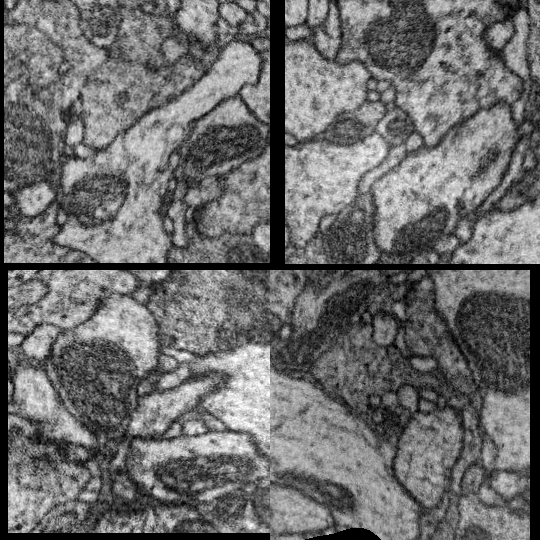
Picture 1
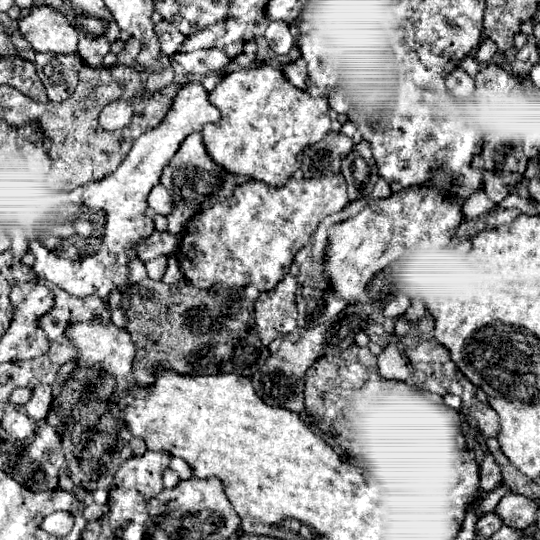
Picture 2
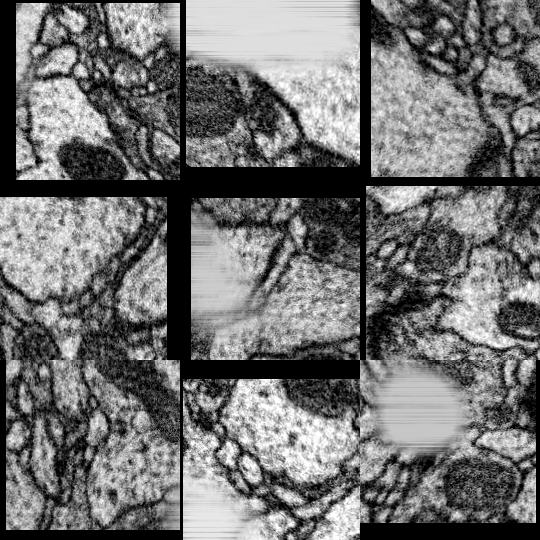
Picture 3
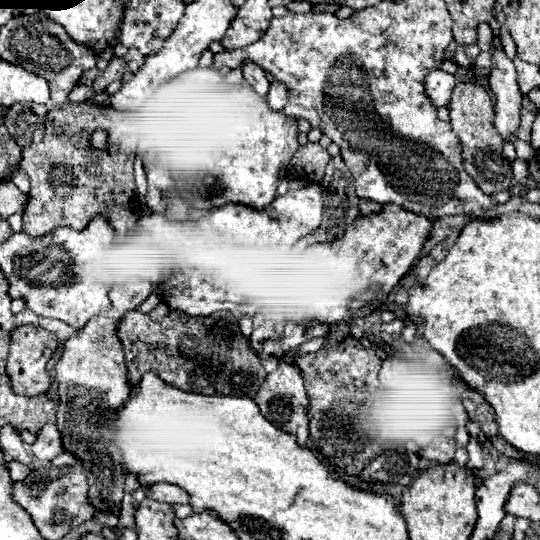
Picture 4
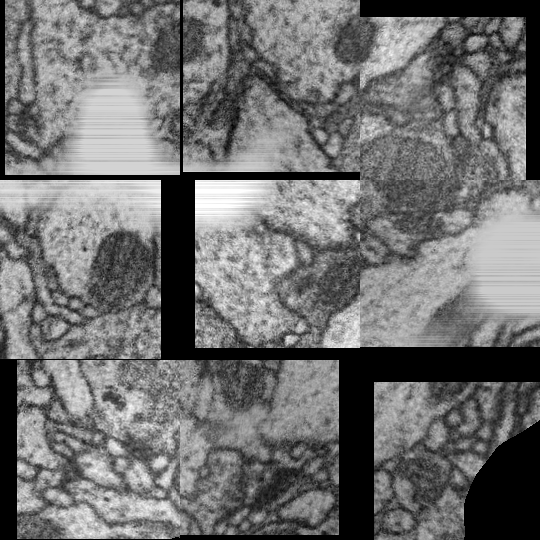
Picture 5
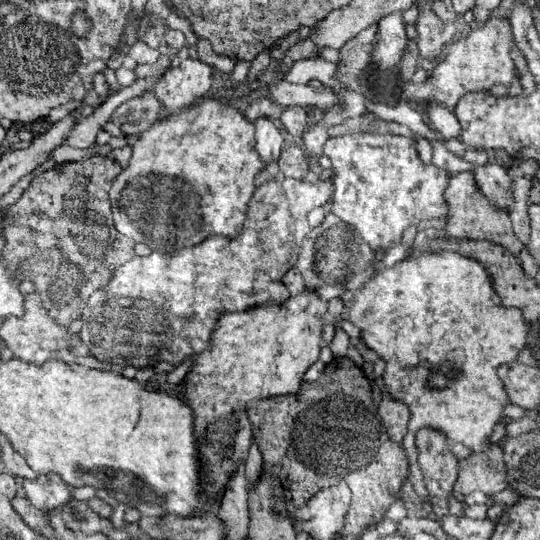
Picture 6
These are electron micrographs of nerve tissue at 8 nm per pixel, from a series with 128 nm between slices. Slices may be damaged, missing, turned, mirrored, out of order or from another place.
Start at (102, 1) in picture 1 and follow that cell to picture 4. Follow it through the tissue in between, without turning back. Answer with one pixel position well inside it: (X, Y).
(26, 122)

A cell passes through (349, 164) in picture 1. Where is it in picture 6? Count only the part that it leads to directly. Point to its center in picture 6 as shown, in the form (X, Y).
(160, 308)

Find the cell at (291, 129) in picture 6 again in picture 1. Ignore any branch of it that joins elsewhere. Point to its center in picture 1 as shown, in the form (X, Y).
(327, 39)

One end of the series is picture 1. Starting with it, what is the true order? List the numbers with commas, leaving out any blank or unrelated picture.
1, 2, 4, 3, 5, 6

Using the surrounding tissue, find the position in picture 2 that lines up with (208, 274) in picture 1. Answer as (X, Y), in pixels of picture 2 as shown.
(190, 307)

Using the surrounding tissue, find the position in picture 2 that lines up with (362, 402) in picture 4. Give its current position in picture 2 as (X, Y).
(355, 395)

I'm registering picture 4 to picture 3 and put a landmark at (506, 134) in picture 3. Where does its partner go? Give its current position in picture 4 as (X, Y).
(64, 429)

